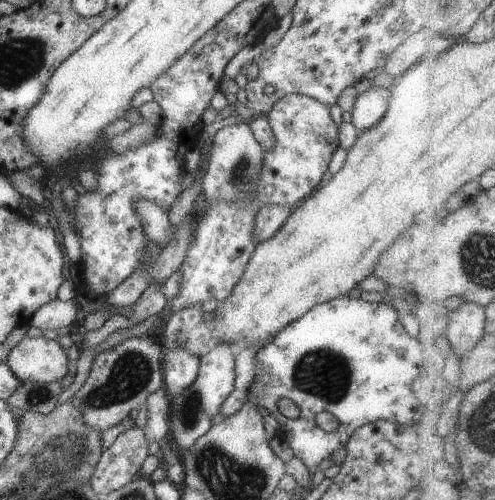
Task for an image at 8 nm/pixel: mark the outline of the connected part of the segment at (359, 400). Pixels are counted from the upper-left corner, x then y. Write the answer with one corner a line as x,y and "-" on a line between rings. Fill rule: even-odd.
344,295
328,302
309,308
301,318
285,326
273,338
273,342
263,346
253,357
257,376
249,386
249,398
259,394
261,400
255,400
259,407
266,408
277,420
277,436
289,444
293,453
310,470
332,456
333,452
343,449
351,434
377,420
394,421
404,426
417,427
423,420
431,417
419,404
415,388
415,378
421,374
423,350
417,342
415,332
406,321
399,304
365,302
361,298
349,298
-
287,398
299,408
299,418
286,418
279,412
277,401
-
328,411
338,419
339,428
334,432
323,431
316,422
317,414

